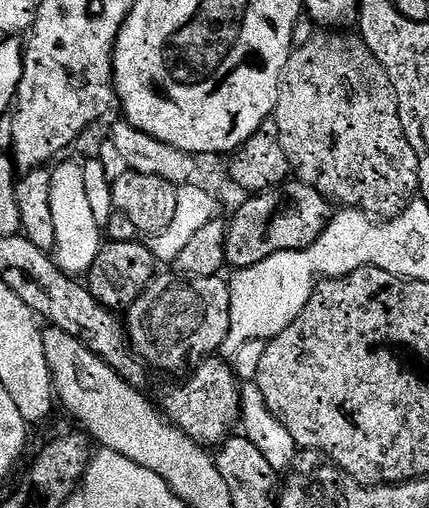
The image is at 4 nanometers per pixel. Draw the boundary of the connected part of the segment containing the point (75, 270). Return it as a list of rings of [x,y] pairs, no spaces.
[[[57,163],[51,169],[50,210],[54,213],[54,259],[56,265],[73,278],[83,277],[90,270],[102,243],[102,227],[95,222],[85,191],[85,179],[79,163]]]

